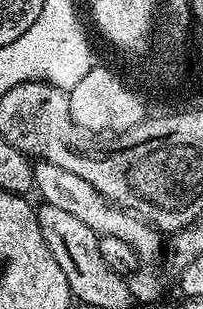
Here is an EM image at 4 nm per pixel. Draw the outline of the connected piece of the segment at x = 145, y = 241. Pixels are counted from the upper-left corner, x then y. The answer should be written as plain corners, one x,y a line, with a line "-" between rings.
38,160
33,166
33,186
36,195
41,195
40,199
44,203
60,206
70,214
75,214
75,218
80,218
86,226
91,226
91,230
95,230
98,236
123,238
123,242
127,242
127,246
135,250
138,261
153,260
163,252
162,233
129,209
120,208
117,204
106,200
103,194
99,194
99,190
95,190
95,186
83,182
79,174
71,174
71,170
63,170
63,166
58,164

